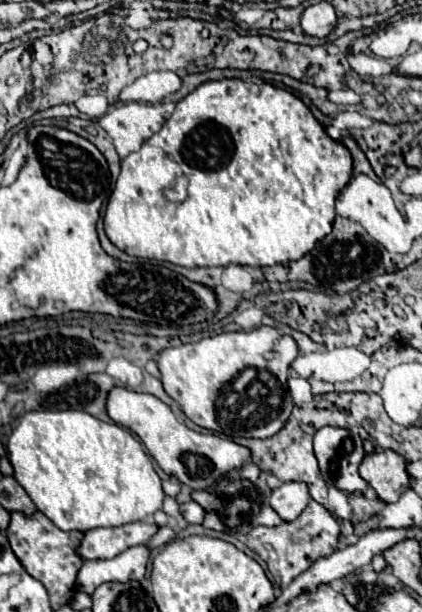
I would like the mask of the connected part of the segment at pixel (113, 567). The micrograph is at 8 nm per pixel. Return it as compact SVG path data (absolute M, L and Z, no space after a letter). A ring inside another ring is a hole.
M135 545L107 561L85 561L77 575L79 591L91 595L101 583L107 581L141 581L147 571L150 551L147 545Z

